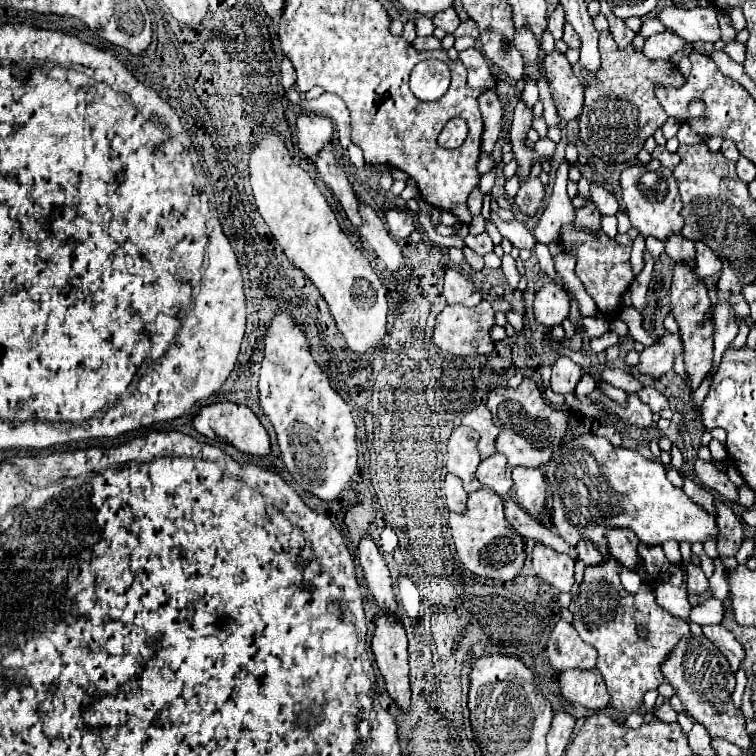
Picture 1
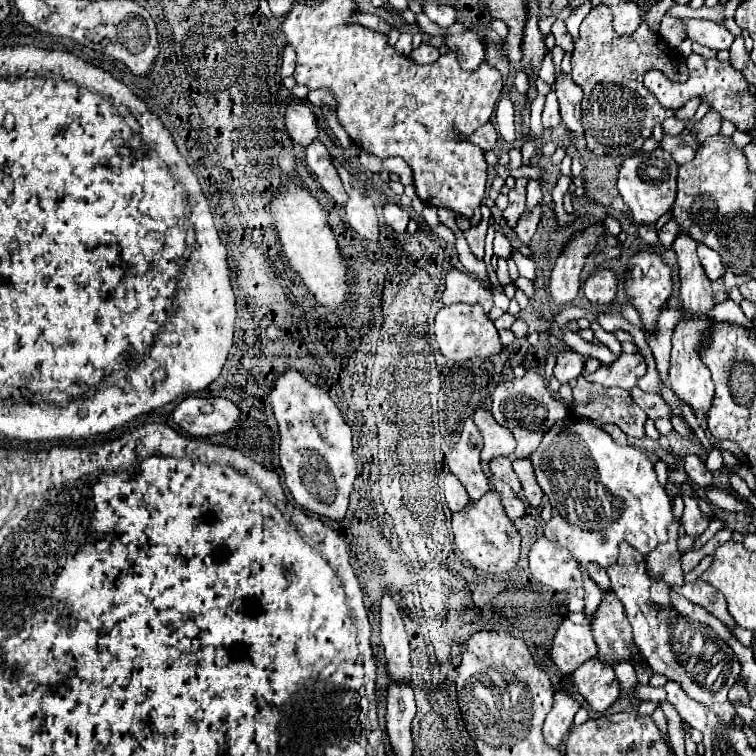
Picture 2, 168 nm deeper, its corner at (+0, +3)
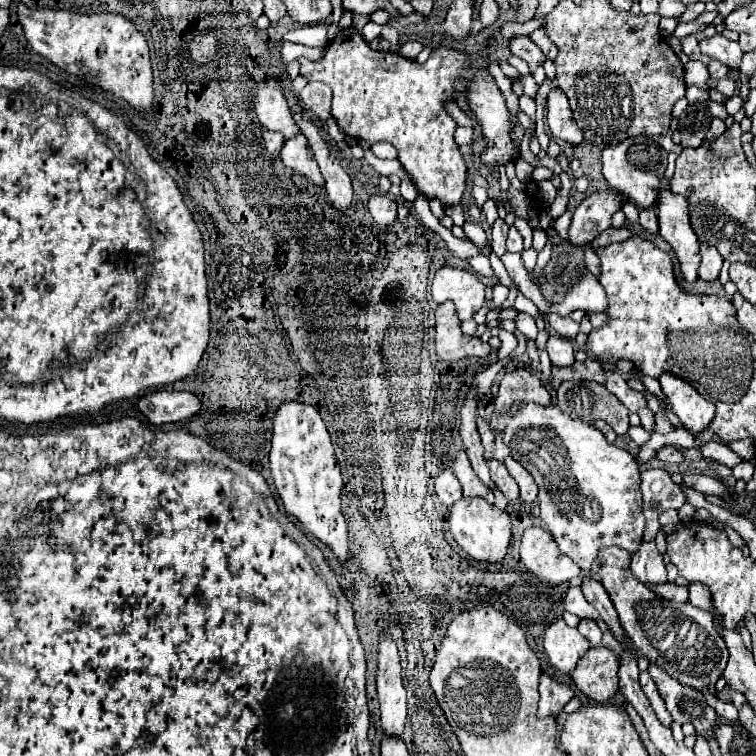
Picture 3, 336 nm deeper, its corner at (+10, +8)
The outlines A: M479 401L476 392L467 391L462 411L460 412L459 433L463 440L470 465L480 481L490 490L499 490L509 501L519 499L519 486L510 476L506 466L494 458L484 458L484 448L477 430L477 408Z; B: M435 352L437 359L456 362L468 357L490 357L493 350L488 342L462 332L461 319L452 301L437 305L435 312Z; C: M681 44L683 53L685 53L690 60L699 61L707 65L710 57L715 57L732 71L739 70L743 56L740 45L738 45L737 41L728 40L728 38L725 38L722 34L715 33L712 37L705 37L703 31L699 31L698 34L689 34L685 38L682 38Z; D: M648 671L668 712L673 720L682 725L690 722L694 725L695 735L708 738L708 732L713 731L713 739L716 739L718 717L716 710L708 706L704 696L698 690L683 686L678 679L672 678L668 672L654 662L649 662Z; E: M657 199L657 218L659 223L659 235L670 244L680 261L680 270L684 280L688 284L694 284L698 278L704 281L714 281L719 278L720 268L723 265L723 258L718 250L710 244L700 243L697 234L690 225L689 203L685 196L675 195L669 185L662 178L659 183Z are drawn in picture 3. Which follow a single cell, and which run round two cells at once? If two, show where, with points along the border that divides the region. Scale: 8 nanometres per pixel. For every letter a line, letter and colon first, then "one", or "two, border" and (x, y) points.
A: two, border (488, 459), (487, 464), (490, 477), (497, 489)
B: one
C: two, border (704, 37), (702, 36), (697, 41), (697, 46), (709, 57)
D: one
E: two, border (700, 243), (698, 246), (700, 261), (697, 268), (697, 275), (699, 277)

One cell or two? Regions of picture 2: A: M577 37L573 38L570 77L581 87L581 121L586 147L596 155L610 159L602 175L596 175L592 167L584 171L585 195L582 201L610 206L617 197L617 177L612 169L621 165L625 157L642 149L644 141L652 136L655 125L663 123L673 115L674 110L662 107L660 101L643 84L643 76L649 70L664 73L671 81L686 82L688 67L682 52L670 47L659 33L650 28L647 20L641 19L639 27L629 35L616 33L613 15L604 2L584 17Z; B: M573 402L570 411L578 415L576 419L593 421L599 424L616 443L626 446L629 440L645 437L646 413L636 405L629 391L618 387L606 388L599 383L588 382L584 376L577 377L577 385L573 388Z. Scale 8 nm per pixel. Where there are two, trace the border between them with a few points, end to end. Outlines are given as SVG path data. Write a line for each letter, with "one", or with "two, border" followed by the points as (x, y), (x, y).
A: one
B: two, border (601, 426), (605, 423), (615, 424), (628, 440)

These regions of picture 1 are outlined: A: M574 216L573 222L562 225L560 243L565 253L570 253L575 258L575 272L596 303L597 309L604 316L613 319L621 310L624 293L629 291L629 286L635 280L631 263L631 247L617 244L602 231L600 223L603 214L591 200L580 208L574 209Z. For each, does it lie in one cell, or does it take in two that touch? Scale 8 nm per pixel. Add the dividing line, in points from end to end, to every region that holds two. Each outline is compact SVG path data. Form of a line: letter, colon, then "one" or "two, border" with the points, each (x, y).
A: one

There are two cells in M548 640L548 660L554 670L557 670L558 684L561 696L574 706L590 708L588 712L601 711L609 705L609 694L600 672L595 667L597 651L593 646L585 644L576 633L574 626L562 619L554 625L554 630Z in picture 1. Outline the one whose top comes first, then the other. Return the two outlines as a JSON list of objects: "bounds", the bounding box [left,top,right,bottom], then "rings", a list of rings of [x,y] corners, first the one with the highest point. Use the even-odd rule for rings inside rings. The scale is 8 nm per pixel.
[{"bounds":[547,619,596,673],"rings":[[[560,619],[549,635],[547,657],[558,673],[569,669],[586,671],[595,668],[596,649],[583,642],[571,623]]]},{"bounds":[559,669,609,712],"rings":[[[569,669],[559,673],[561,696],[574,706],[590,708],[588,712],[601,711],[609,705],[609,694],[600,672],[590,670]]]}]

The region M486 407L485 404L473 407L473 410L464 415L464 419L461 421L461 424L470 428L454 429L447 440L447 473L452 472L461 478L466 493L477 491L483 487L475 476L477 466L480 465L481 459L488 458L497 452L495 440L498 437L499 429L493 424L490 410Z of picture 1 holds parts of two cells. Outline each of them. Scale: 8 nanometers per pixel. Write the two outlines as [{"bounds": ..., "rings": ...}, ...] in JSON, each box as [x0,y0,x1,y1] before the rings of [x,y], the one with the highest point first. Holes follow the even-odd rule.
[{"bounds":[461,404,499,459],"rings":[[[485,404],[473,407],[469,414],[464,415],[461,424],[476,430],[479,435],[477,450],[481,459],[488,458],[497,452],[495,440],[498,437],[499,429],[493,424],[490,410]]]},{"bounds":[447,428,481,493],"rings":[[[456,428],[447,440],[447,473],[461,478],[466,493],[481,489],[475,476],[481,457],[477,450],[479,435],[472,428]]]}]

